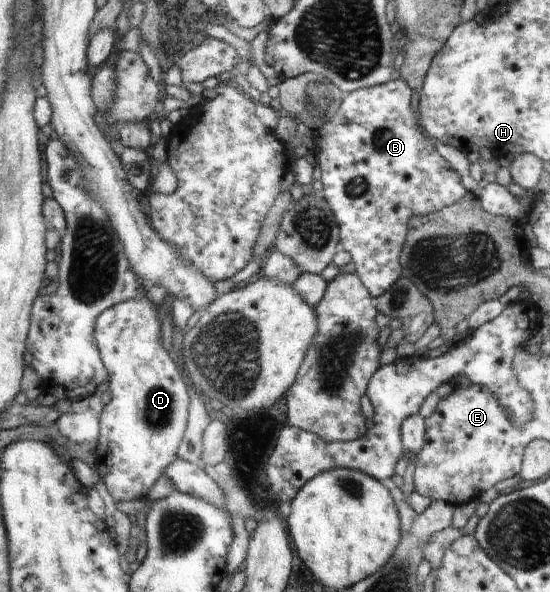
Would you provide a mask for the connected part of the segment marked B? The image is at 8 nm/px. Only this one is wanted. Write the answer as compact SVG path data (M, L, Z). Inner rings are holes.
M402 78L380 86L349 93L336 115L315 131L315 165L320 167L323 197L335 213L339 224L340 249L346 251L356 265L355 274L367 284L372 295L386 293L402 277L400 254L406 241L408 220L412 215L435 214L468 195L460 175L438 153L436 139L424 131L420 111L415 111L415 95Z

